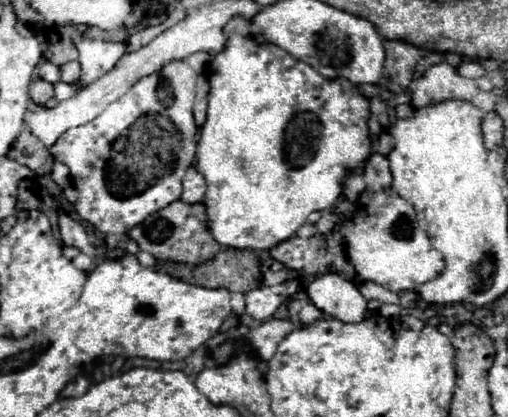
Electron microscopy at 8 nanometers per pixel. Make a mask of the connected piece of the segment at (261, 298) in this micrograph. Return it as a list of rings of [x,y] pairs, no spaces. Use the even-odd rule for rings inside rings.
[[[254,287],[246,293],[246,315],[254,321],[270,319],[278,307],[286,301],[288,293],[284,287]]]

